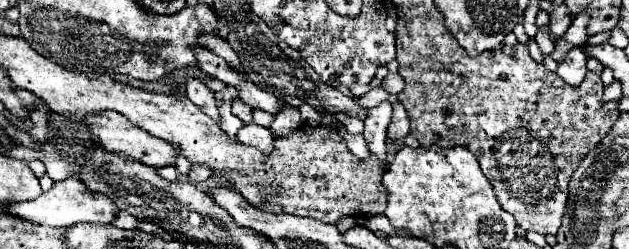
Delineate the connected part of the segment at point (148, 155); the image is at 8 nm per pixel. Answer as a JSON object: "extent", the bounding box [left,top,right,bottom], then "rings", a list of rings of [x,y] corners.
{"extent":[84,111,180,169],"rings":[[[108,111],[108,113],[86,117],[84,123],[92,129],[92,133],[96,135],[96,139],[102,143],[102,147],[106,151],[110,151],[110,153],[124,153],[130,159],[136,159],[136,161],[140,161],[144,165],[154,167],[154,169],[160,169],[164,165],[174,165],[176,157],[180,155],[180,149],[174,143],[150,135],[148,131],[136,127],[134,123],[128,121],[128,117],[124,117],[124,115],[116,113],[116,111]]]}

